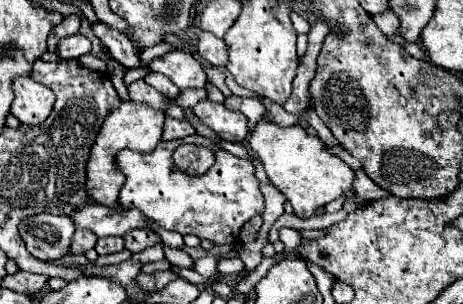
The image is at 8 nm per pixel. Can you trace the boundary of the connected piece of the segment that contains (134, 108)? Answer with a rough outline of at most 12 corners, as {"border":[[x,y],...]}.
{"border":[[148,103],[114,109],[92,145],[88,193],[118,207],[120,149],[152,151],[166,113]]}

